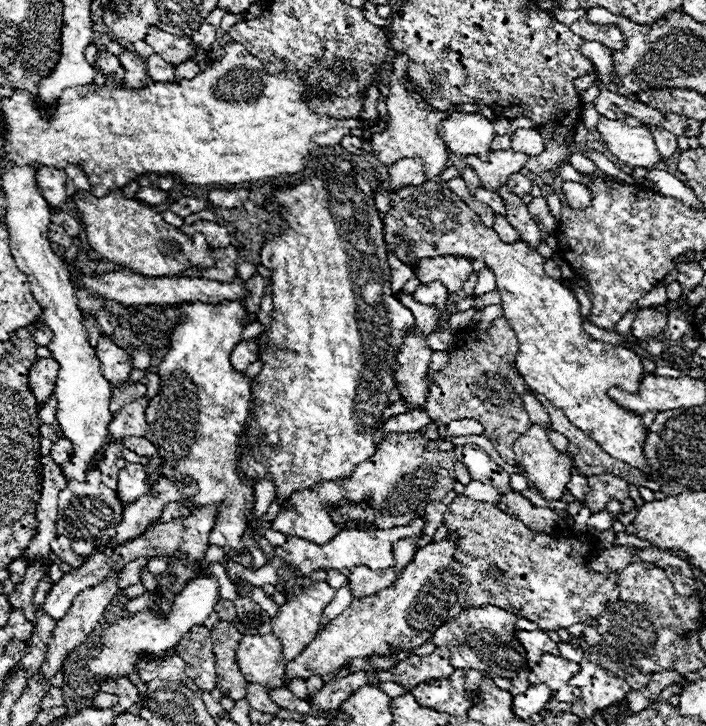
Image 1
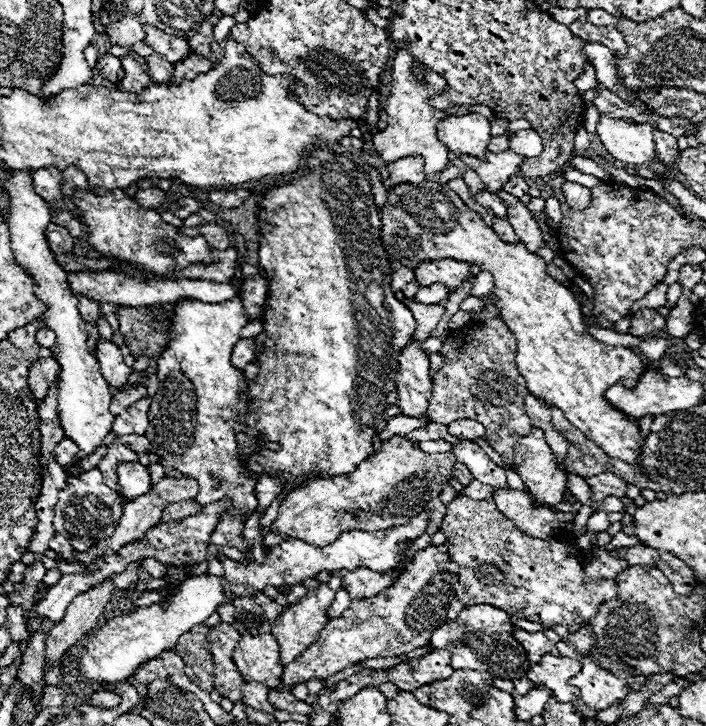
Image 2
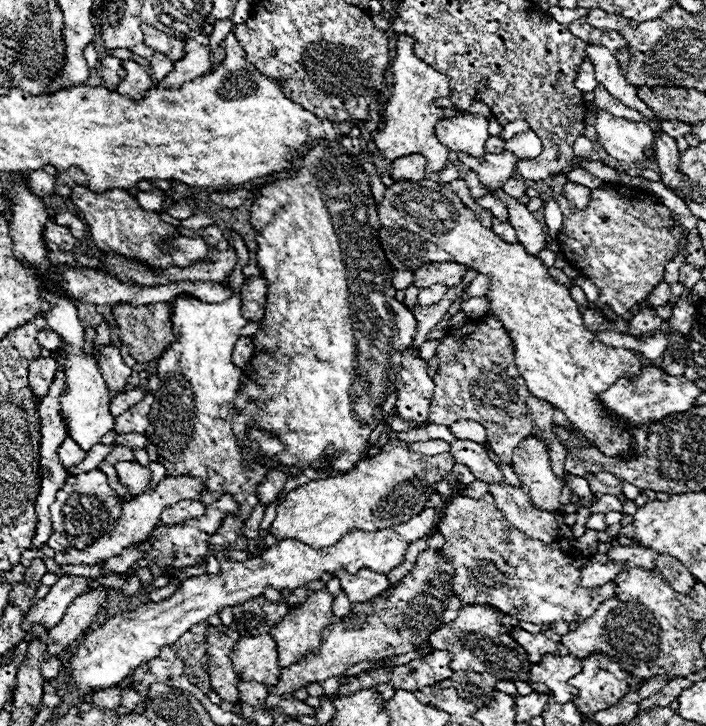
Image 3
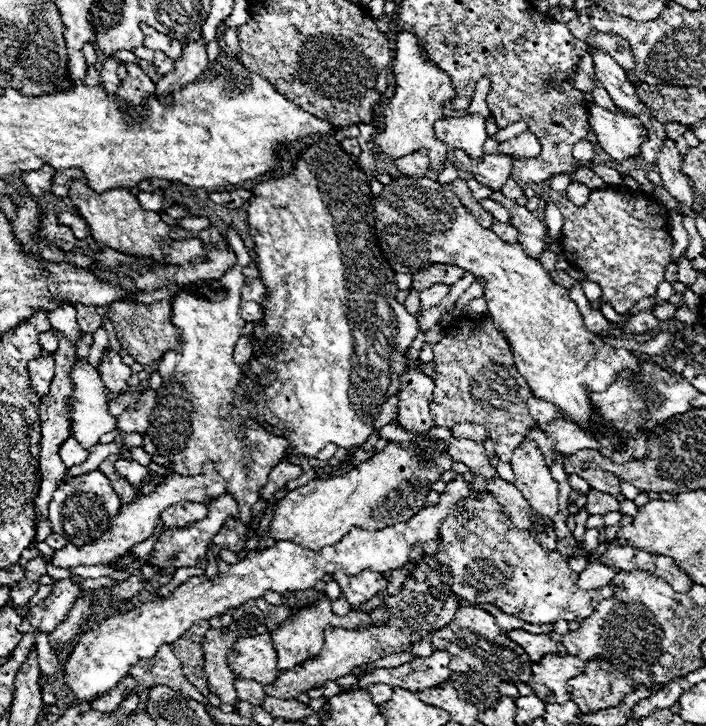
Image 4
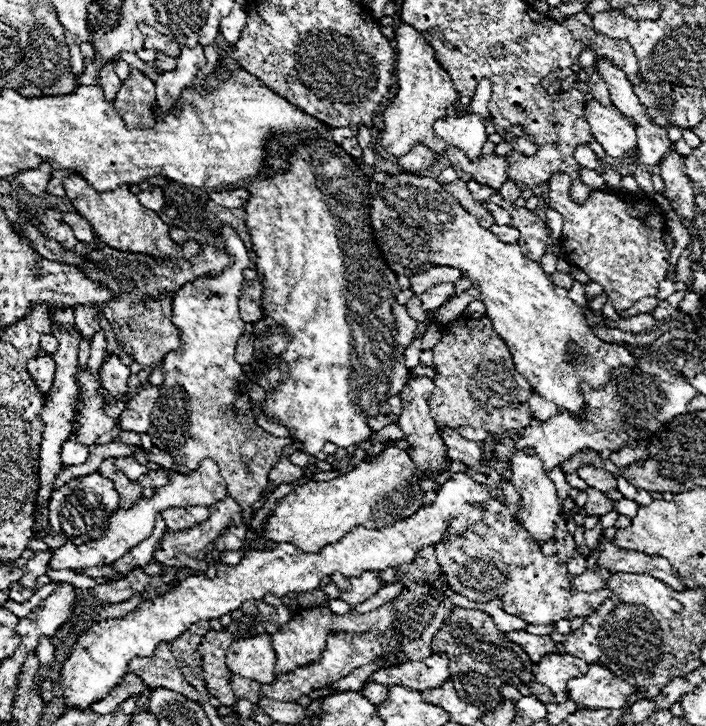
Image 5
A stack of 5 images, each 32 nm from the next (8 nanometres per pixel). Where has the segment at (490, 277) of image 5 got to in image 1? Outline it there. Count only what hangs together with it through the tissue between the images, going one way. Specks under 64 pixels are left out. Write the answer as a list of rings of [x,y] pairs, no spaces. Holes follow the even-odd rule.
[[[426,180],[424,186],[398,190],[390,200],[392,212],[384,218],[384,240],[388,250],[408,266],[416,260],[440,254],[460,254],[472,260],[482,256],[496,276],[504,318],[518,336],[520,354],[516,354],[516,368],[526,384],[564,410],[566,418],[596,440],[604,452],[628,462],[644,474],[652,474],[644,456],[648,430],[642,416],[616,406],[608,396],[608,388],[612,386],[630,394],[638,392],[642,382],[642,362],[638,354],[630,348],[616,348],[614,344],[594,340],[586,334],[576,296],[562,282],[546,276],[542,268],[544,258],[538,250],[532,250],[524,240],[504,244],[498,234],[480,224],[480,216],[446,186]]]

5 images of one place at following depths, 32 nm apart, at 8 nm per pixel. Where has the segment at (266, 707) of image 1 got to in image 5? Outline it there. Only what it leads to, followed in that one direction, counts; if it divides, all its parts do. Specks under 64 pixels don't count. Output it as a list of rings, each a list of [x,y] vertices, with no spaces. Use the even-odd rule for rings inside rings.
[[[232,676],[232,688],[234,688],[234,694],[238,700],[248,700],[252,704],[258,704],[262,700],[262,694],[260,694],[260,684],[254,682],[254,680],[248,680],[248,678],[242,678],[242,676]]]

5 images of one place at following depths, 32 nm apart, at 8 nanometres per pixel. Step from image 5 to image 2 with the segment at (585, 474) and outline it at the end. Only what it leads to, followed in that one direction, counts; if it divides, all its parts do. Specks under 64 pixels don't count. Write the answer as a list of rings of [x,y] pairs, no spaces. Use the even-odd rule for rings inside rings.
[[[599,474],[588,477],[590,486],[590,508],[598,508],[606,496],[626,498],[626,482],[614,474]]]

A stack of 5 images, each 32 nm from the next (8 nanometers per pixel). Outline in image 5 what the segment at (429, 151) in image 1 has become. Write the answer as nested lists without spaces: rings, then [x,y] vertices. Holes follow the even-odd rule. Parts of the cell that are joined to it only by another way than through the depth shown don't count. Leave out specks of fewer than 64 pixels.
[[[400,24],[396,28],[396,78],[398,78],[398,94],[394,96],[392,104],[384,110],[384,132],[380,134],[380,146],[400,158],[410,152],[416,144],[426,144],[436,158],[442,158],[446,152],[446,142],[436,138],[434,122],[446,116],[446,108],[450,108],[458,100],[458,92],[452,86],[450,74],[436,62],[432,48],[428,46],[426,38],[418,34],[412,26]]]

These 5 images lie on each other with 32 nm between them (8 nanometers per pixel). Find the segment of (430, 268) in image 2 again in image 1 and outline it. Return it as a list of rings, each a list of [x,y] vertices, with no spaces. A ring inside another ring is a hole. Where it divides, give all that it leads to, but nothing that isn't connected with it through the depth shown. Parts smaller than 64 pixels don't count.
[[[434,256],[424,258],[418,264],[418,278],[420,282],[442,282],[450,294],[462,290],[464,282],[472,272],[472,260],[464,256]]]

